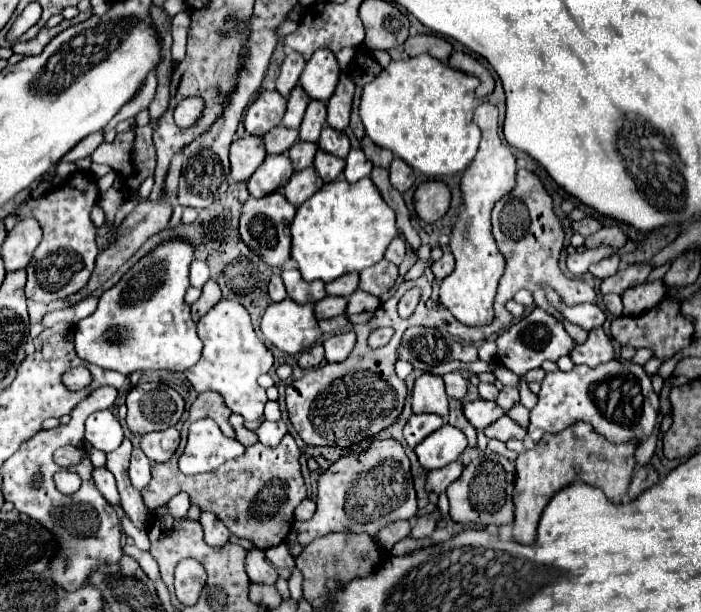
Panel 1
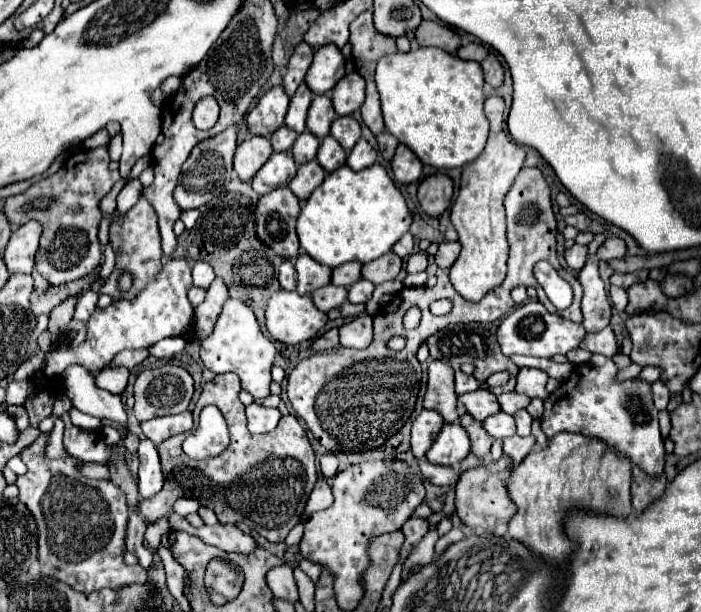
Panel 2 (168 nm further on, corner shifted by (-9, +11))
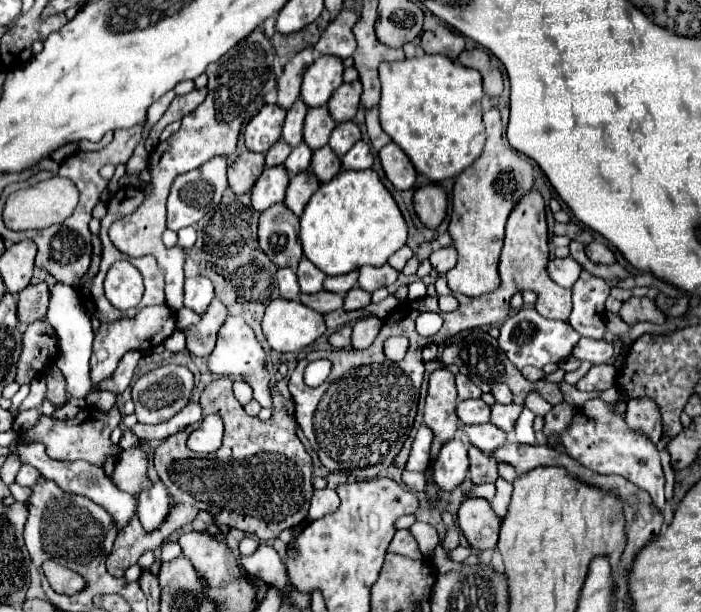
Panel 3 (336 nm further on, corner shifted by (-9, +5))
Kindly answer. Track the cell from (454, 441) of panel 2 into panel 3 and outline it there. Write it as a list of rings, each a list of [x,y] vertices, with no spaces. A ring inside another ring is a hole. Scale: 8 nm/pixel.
[[[459,438],[449,440],[443,444],[435,464],[433,464],[433,482],[445,490],[451,492],[455,490],[467,476],[469,470],[469,458],[467,458],[467,448]]]

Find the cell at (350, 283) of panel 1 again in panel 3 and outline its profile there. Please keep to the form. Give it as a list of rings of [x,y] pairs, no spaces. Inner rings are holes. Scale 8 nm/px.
[[[357,270],[355,272],[349,272],[349,274],[343,274],[343,276],[333,276],[333,278],[325,278],[323,282],[323,288],[329,290],[329,292],[335,292],[335,294],[347,294],[355,284],[357,284]]]

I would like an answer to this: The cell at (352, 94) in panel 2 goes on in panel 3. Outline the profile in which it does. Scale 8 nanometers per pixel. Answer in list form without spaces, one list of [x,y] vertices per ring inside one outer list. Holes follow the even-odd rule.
[[[355,80],[351,84],[343,82],[331,96],[329,100],[329,114],[333,116],[335,122],[347,122],[353,120],[359,108],[359,98],[361,98],[361,82]]]

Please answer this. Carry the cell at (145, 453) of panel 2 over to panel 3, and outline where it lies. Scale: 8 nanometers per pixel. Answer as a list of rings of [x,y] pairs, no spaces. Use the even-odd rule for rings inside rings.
[[[155,480],[153,488],[139,494],[137,500],[139,500],[137,516],[139,516],[139,522],[143,524],[143,528],[149,532],[161,528],[161,524],[165,522],[169,508],[171,508],[171,496],[167,494],[163,482]]]

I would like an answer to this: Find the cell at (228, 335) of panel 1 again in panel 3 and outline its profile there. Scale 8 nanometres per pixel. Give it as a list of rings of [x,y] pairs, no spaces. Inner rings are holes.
[[[229,316],[225,320],[225,324],[221,326],[221,330],[219,330],[217,346],[209,356],[209,370],[215,372],[215,374],[221,374],[221,376],[225,376],[225,374],[241,374],[241,376],[245,376],[247,382],[253,388],[255,400],[263,408],[271,408],[273,402],[271,402],[271,392],[269,392],[269,386],[267,386],[269,384],[269,374],[267,374],[267,370],[263,366],[263,360],[265,360],[265,352],[259,346],[259,342],[255,338],[255,332],[247,326],[247,322],[241,316]]]

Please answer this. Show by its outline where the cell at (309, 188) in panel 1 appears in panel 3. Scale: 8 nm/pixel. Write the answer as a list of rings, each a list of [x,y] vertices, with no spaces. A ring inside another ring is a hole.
[[[305,170],[297,176],[291,176],[291,184],[287,188],[287,196],[285,196],[285,206],[301,216],[309,198],[315,194],[315,190],[319,188],[319,180],[311,170]]]

